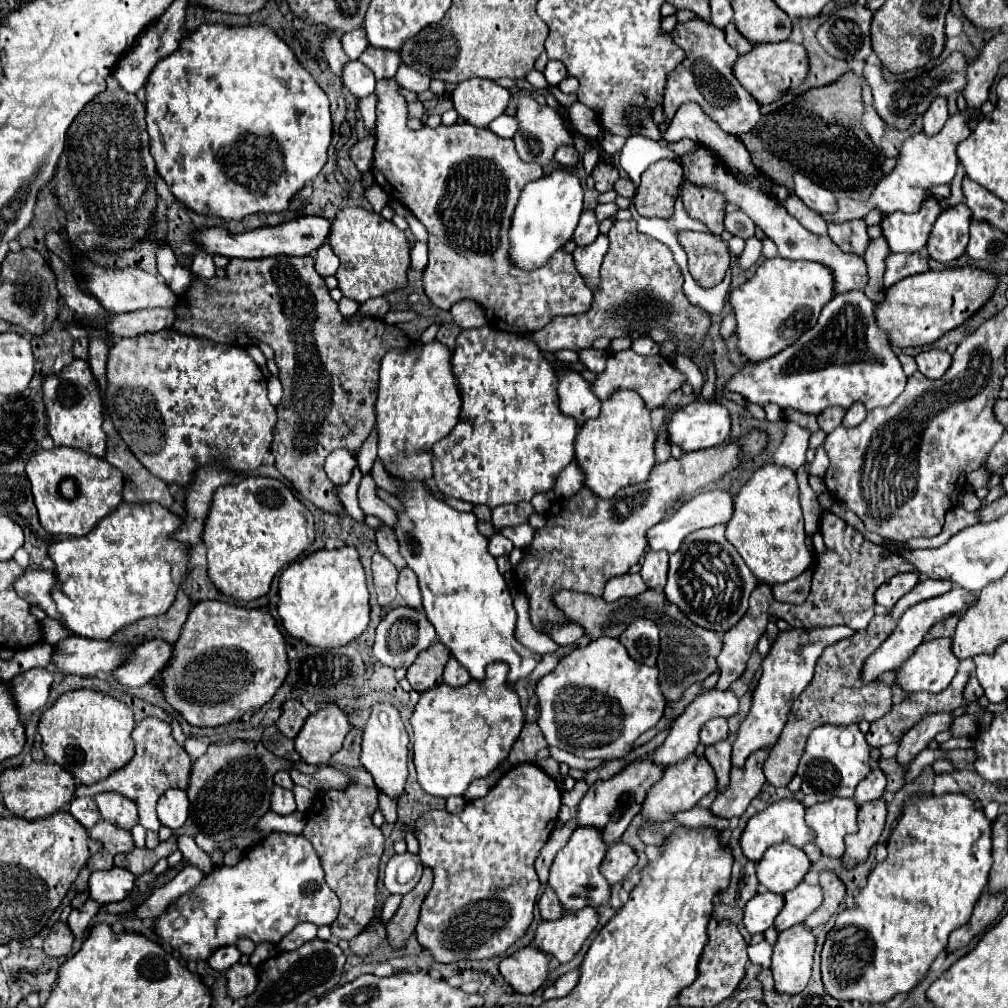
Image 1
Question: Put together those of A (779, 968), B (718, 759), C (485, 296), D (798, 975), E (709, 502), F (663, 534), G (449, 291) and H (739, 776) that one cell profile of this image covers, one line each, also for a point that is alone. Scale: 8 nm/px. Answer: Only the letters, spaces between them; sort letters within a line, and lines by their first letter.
A D
B
C G
E F
H

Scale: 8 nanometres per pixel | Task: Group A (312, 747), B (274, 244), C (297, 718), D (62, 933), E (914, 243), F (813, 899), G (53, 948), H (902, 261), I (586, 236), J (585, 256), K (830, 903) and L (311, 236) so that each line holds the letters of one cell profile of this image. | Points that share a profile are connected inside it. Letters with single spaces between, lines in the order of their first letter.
A
B L
C
D G
E
F
H
I
J
K

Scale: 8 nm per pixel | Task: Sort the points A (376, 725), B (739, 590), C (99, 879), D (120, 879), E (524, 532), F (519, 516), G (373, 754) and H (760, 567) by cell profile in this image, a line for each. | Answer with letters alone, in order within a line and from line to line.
A G
B
C D
E
F
H

